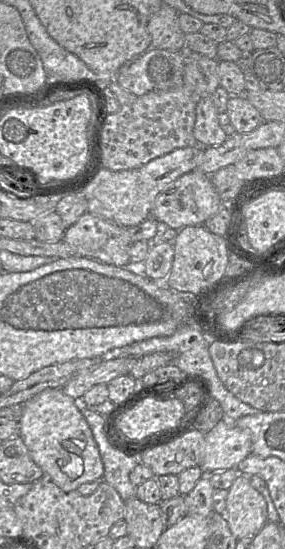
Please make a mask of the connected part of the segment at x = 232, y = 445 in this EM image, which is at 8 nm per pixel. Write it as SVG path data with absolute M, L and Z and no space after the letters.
M224 418L205 433L203 459L199 467L204 473L235 469L251 453L250 434Z

